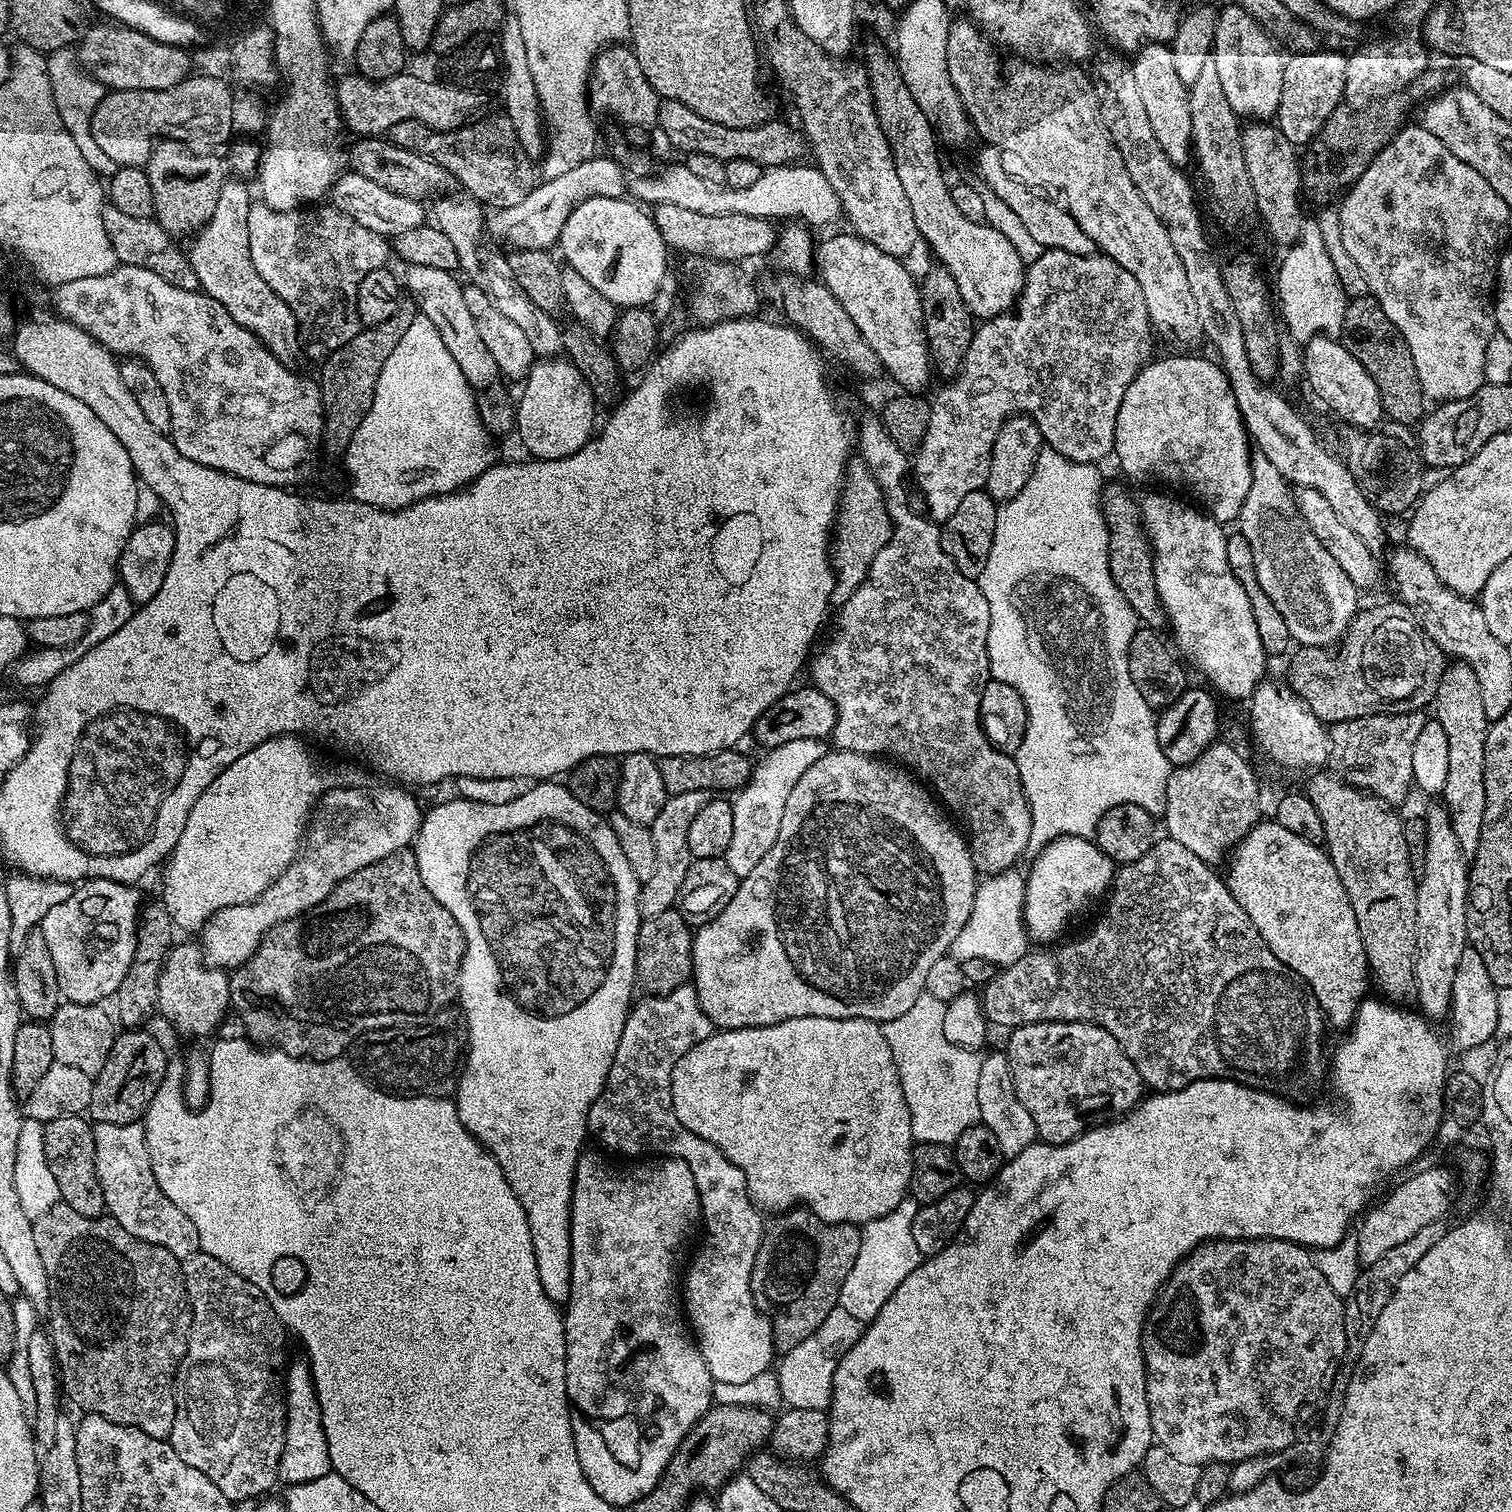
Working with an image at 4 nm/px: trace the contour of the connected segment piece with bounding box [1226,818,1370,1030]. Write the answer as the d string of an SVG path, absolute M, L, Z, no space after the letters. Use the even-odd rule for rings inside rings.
M1268 818L1255 824L1241 838L1239 844L1232 849L1227 864L1226 883L1230 894L1234 894L1238 906L1246 910L1250 922L1254 922L1254 930L1262 934L1262 942L1266 942L1278 962L1285 964L1308 983L1308 989L1314 994L1314 998L1318 998L1325 1021L1331 1027L1333 1024L1341 1030L1347 1029L1356 1019L1360 1001L1369 995L1370 969L1350 898L1327 851L1319 843L1298 838L1298 834L1286 830L1286 826Z

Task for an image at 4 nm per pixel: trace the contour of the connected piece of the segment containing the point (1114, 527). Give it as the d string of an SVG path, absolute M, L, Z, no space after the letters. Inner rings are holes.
M1112 484L1103 489L1102 507L1104 521L1108 527L1108 561L1110 574L1122 590L1126 602L1134 609L1137 617L1145 625L1160 626L1166 617L1160 607L1158 590L1154 582L1154 566L1152 565L1152 545L1148 543L1148 534L1144 531L1144 521L1140 519L1140 505L1120 484Z

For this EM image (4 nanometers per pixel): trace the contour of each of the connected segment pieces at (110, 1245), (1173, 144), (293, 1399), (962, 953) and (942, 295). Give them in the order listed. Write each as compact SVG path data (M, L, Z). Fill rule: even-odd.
M63 1202L39 1216L32 1229L42 1266L46 1266L46 1331L54 1346L63 1395L67 1399L69 1396L81 1413L134 1426L142 1434L150 1434L150 1438L168 1440L176 1417L176 1370L186 1354L192 1325L181 1260L174 1258L170 1250L162 1250L162 1246L134 1238L130 1230L122 1230L117 1220L82 1218Z
M1144 44L1136 49L1130 63L1136 89L1146 109L1146 118L1150 118L1150 130L1154 130L1158 146L1162 146L1162 154L1166 154L1174 164L1187 165L1187 160L1191 161L1194 156L1188 91L1178 78L1171 47L1168 44Z
M307 1363L287 1365L282 1399L285 1425L279 1479L285 1485L314 1482L314 1478L322 1478L332 1471L332 1463L326 1450L326 1430L322 1430L322 1410L318 1406L312 1369Z
M1011 868L983 877L976 888L974 906L966 925L951 942L949 955L958 962L984 958L996 967L1008 967L1018 962L1030 948L1024 928L1025 875Z
M935 266L919 281L920 301L924 315L924 333L928 339L928 357L937 377L955 377L964 365L966 350L970 350L970 338L974 331L974 317L962 294L958 294L958 282L942 266Z

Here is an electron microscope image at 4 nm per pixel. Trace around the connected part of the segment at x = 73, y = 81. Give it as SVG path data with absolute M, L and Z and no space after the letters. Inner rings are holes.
M59 48L58 51L49 53L46 62L47 73L50 76L51 94L54 97L59 117L62 118L62 124L66 126L66 130L69 130L70 136L82 153L82 158L89 163L90 168L102 178L112 176L118 166L99 149L92 134L93 112L106 95L104 85L98 83L80 67L79 61L71 49Z

